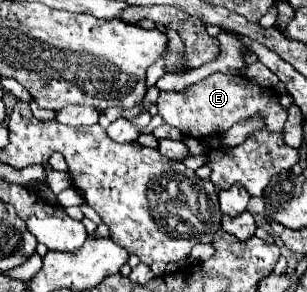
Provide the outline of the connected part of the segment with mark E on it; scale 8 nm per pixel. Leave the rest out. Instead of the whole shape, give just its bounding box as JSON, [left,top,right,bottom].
[157,73,287,139]

